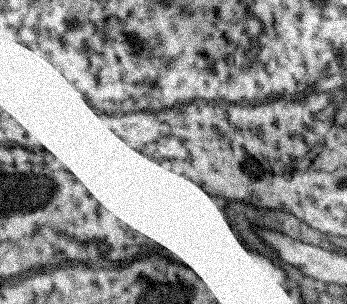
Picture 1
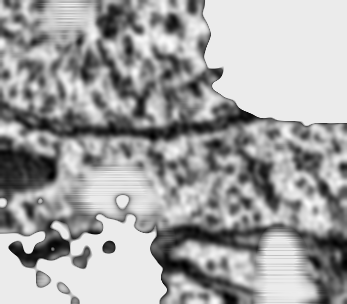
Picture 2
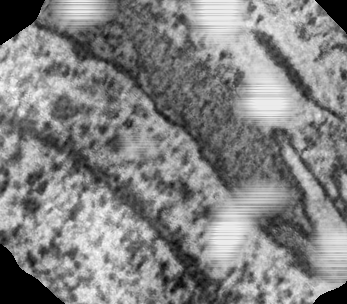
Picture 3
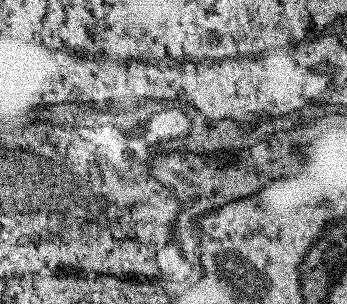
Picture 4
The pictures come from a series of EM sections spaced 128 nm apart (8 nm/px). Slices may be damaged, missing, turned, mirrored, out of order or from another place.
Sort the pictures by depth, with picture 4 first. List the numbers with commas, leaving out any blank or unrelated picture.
4, 3, 2, 1

